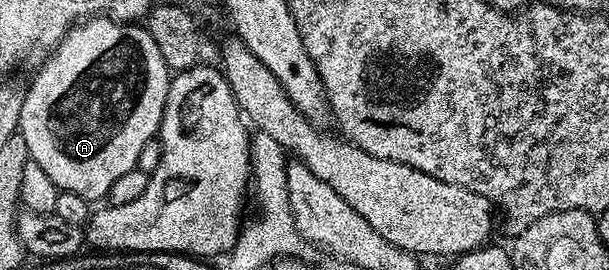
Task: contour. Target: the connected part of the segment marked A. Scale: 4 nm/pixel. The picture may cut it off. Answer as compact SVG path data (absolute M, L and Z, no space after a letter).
M113 16L78 21L46 58L33 83L28 83L19 133L27 140L30 159L51 176L58 191L67 190L88 200L104 199L119 176L137 169L143 144L158 137L170 68L144 25L126 24Z

